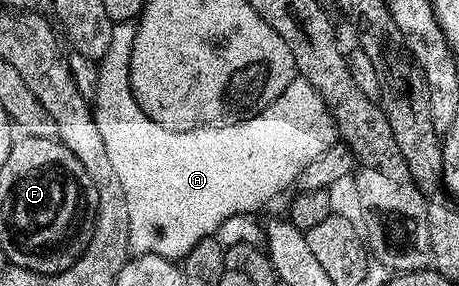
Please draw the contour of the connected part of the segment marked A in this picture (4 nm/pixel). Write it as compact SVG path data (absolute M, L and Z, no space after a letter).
M136 20L118 21L114 24L111 31L111 43L107 43L107 51L100 57L99 64L95 69L95 92L92 94L94 97L91 97L91 107L97 120L99 135L103 135L103 147L107 147L107 159L111 159L111 167L115 167L115 175L119 175L119 183L123 183L123 195L127 195L130 250L137 255L150 253L151 255L159 255L160 257L168 257L170 259L184 259L191 251L191 247L198 245L205 237L213 237L217 232L217 228L224 221L232 217L256 214L258 212L256 209L263 208L272 197L279 196L288 185L292 186L300 172L309 163L314 162L315 159L318 159L319 155L339 141L337 124L334 123L333 114L330 113L325 100L321 98L320 91L315 87L311 87L311 83L307 83L307 79L297 75L294 76L291 83L287 83L283 95L279 95L275 99L275 103L263 107L263 111L259 111L255 116L243 119L239 123L231 123L230 125L200 125L197 129L188 129L187 131L171 131L167 127L159 127L159 123L155 123L155 119L147 116L139 107L139 103L135 103L135 95L131 91L131 47L135 43L136 34Z

